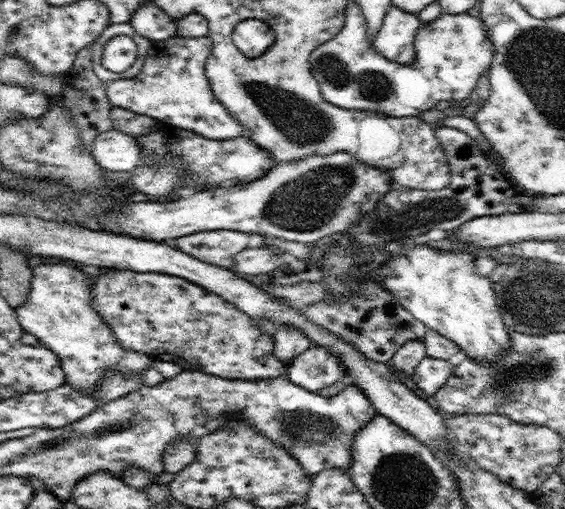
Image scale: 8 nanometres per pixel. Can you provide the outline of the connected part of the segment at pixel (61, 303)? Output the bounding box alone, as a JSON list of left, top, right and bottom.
[16,261,153,390]

